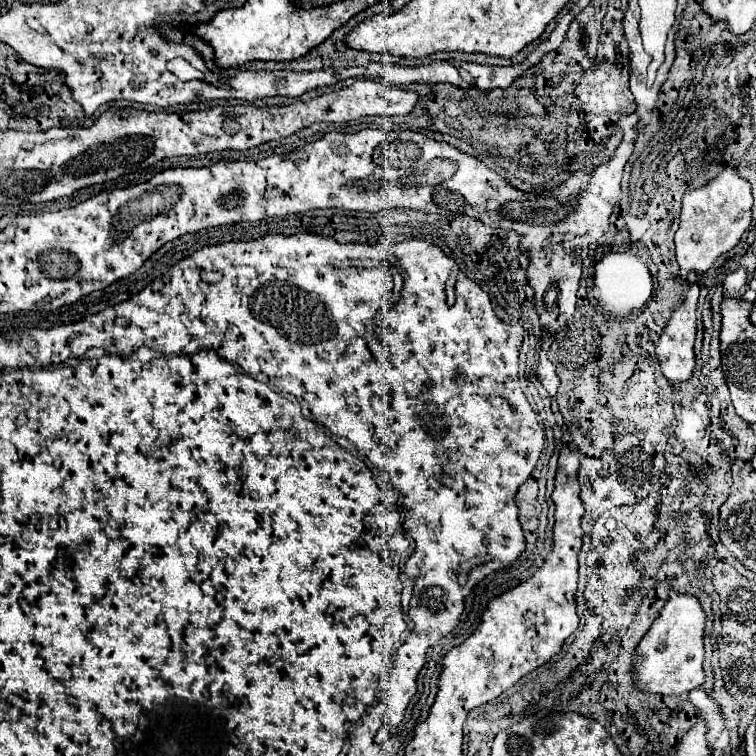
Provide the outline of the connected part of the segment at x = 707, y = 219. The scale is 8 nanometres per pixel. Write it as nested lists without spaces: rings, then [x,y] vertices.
[[[733,168],[723,170],[723,174],[713,178],[707,186],[685,192],[681,222],[675,234],[679,274],[685,278],[687,272],[707,272],[721,254],[735,248],[749,228],[751,206],[751,186],[747,180],[739,178]]]

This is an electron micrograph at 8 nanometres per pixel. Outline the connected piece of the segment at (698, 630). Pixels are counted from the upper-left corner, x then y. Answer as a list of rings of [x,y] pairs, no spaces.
[[[671,590],[667,604],[649,632],[641,638],[635,654],[639,656],[633,672],[633,686],[637,690],[659,696],[687,696],[693,688],[699,688],[703,676],[703,626],[705,612],[699,600],[691,594],[677,594]]]

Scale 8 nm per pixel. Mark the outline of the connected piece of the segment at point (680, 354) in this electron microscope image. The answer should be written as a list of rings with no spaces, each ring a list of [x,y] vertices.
[[[691,284],[685,300],[669,318],[655,346],[659,366],[663,370],[663,376],[669,382],[683,382],[683,380],[689,380],[693,374],[697,298],[699,298],[699,284]]]

